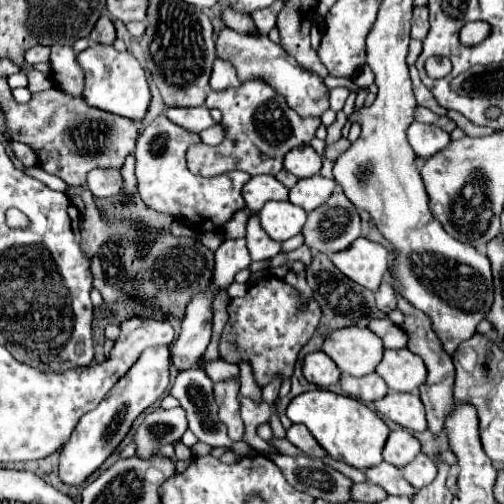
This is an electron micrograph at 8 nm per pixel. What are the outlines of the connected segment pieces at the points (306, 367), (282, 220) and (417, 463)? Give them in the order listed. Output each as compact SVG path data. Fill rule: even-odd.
M324 352L306 354L302 360L302 374L308 382L316 384L318 388L326 388L326 386L338 382L338 378L340 378L338 366Z
M266 202L266 206L258 212L258 218L262 230L270 238L274 238L276 242L284 242L302 230L306 212L292 202Z
M418 454L418 458L414 458L410 464L406 464L402 468L402 476L414 488L422 488L436 478L436 466L434 466L432 458L428 458L426 454Z

